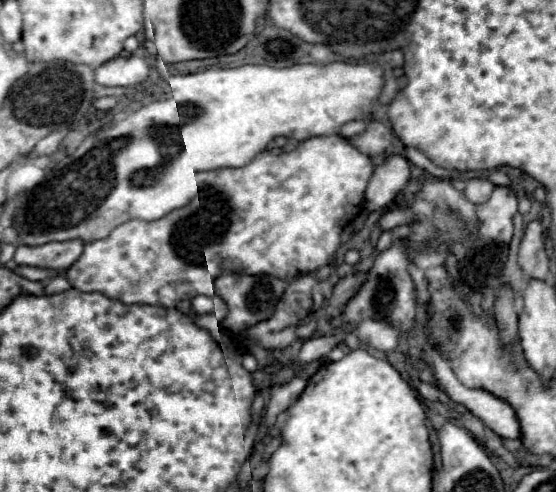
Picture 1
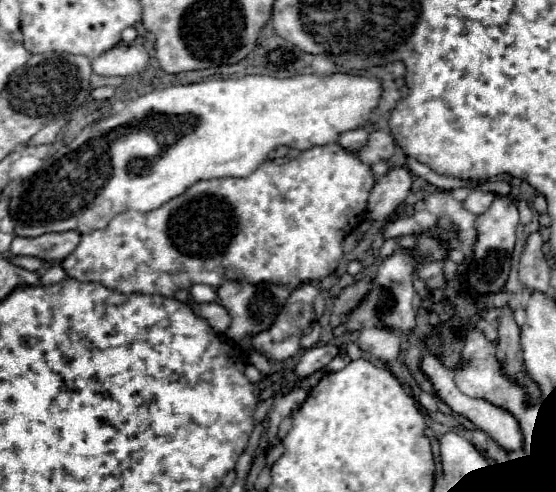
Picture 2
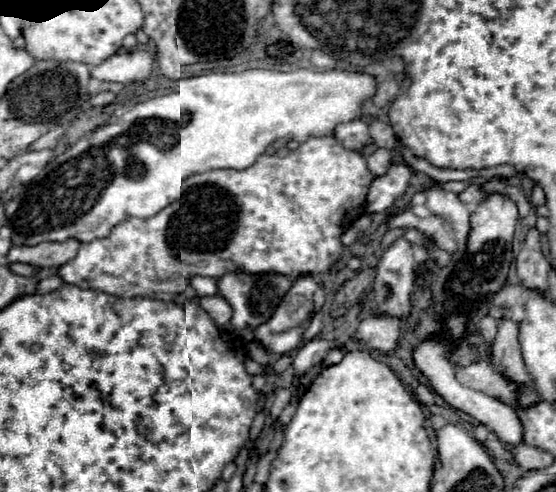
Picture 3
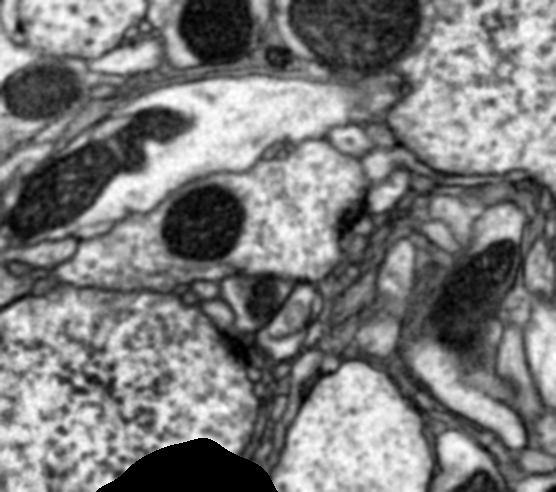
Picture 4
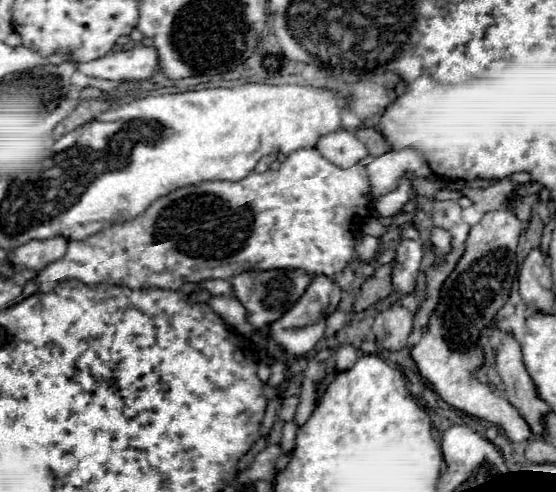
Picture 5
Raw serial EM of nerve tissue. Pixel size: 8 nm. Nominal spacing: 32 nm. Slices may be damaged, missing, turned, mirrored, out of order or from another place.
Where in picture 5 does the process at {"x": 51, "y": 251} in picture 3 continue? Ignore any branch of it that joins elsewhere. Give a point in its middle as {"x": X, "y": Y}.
{"x": 36, "y": 256}

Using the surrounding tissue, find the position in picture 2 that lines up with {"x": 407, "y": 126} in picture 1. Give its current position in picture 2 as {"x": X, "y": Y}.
{"x": 409, "y": 136}

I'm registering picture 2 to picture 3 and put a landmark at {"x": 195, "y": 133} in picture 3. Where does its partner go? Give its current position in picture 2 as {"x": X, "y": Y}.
{"x": 196, "y": 140}

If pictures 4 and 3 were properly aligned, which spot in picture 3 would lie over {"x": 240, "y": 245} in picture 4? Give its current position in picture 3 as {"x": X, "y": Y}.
{"x": 240, "y": 240}

